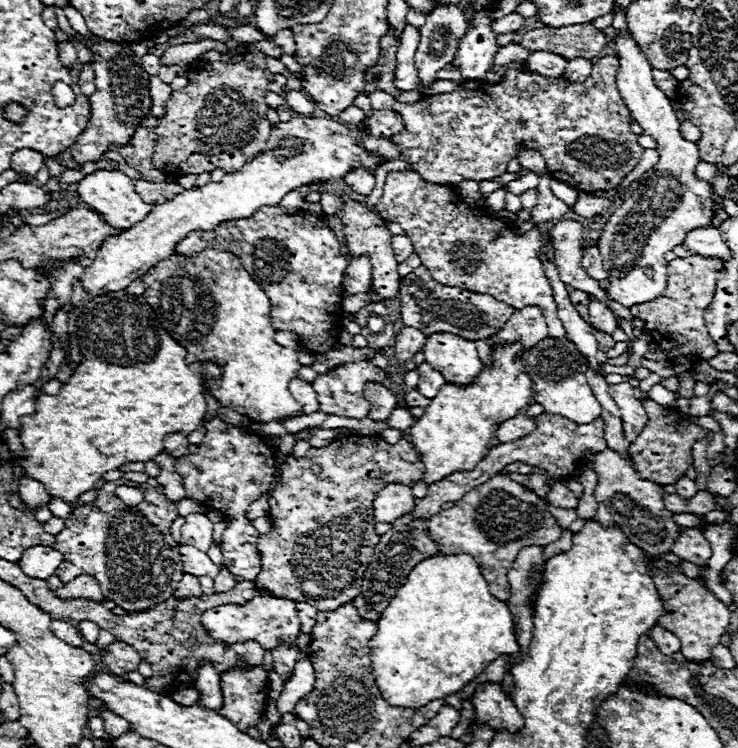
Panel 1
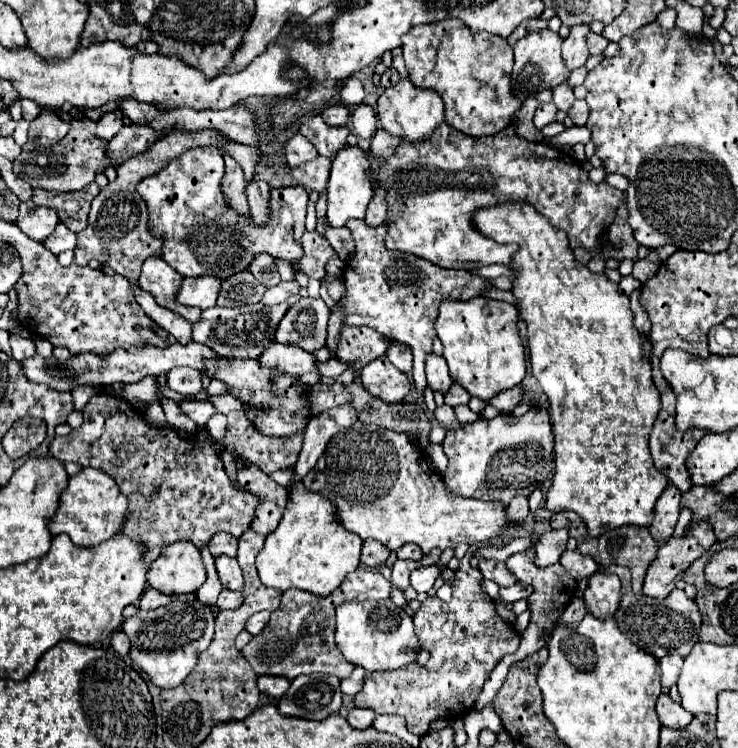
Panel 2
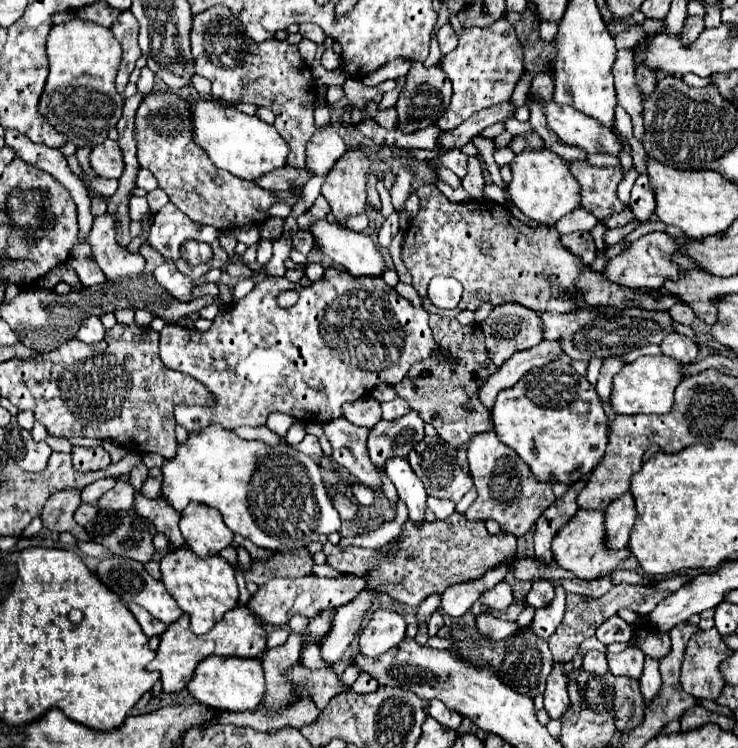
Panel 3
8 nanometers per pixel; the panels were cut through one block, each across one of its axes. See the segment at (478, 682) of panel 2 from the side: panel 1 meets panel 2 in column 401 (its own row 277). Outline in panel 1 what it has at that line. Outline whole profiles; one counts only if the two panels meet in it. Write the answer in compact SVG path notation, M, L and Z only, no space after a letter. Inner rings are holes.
M688 256L686 260L672 260L668 266L668 288L664 294L648 304L638 304L638 316L646 322L646 328L652 332L658 346L670 356L696 356L700 360L710 360L718 354L716 342L708 336L704 326L704 308L712 302L716 290L716 272L722 268L722 262L716 258Z

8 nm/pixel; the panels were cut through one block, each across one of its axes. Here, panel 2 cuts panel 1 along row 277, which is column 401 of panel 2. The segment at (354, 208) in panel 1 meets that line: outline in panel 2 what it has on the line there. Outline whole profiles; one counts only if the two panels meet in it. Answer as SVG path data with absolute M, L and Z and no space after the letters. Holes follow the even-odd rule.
M380 356L362 370L362 386L384 402L400 402L410 392L410 378Z

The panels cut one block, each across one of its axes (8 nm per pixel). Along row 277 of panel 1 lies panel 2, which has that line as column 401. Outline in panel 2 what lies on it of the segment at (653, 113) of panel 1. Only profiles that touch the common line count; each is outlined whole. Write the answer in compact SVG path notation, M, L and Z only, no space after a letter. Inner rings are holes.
M392 600L344 602L336 608L336 644L346 660L368 672L396 670L414 662L414 656L402 654L400 648L418 648L418 636L414 632L412 616Z

